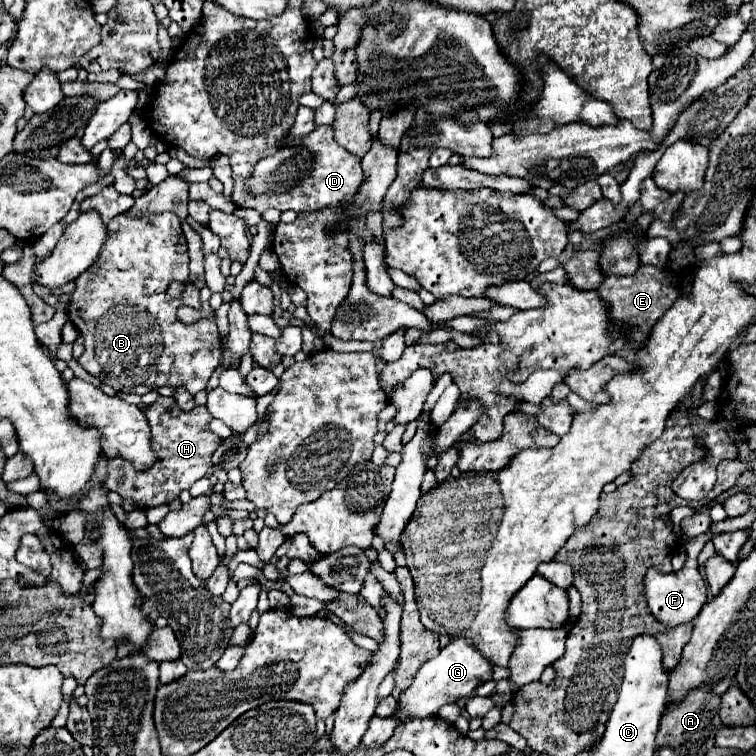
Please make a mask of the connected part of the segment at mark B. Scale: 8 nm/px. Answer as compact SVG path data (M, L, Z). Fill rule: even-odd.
M164 212L148 214L144 218L120 214L110 220L104 248L98 260L78 276L76 290L70 294L68 304L68 316L84 336L86 352L78 362L88 374L112 386L116 392L126 394L146 394L160 386L184 386L190 394L206 388L208 378L222 364L222 340L212 318L200 318L190 326L178 322L176 318L176 310L182 304L200 310L198 288L188 278L188 262L188 244L176 214ZM174 280L184 284L180 298L168 296L168 286Z

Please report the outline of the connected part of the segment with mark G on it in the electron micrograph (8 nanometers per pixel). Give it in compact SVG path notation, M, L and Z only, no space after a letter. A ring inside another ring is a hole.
M452 638L450 644L442 648L436 658L426 660L420 666L412 684L400 694L394 716L400 720L436 716L444 704L452 704L470 696L480 684L480 680L490 680L490 670L492 664L488 664L488 660L484 660L476 648L468 646L466 638Z

